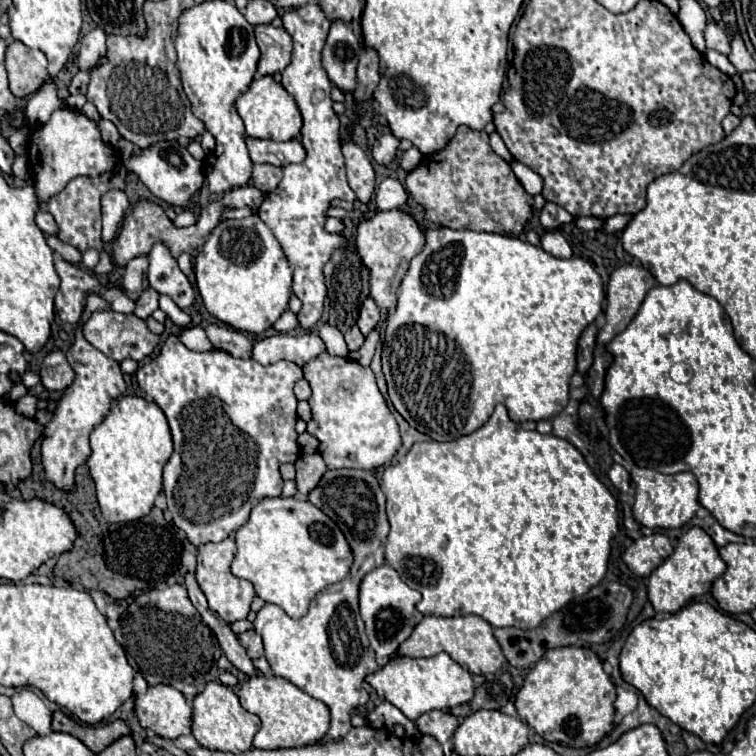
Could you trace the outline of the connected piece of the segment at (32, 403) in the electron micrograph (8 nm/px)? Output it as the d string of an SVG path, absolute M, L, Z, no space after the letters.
M31 394L19 398L19 400L15 402L15 412L19 412L21 416L31 416L31 418L33 418L35 412L37 412L37 398L31 396Z

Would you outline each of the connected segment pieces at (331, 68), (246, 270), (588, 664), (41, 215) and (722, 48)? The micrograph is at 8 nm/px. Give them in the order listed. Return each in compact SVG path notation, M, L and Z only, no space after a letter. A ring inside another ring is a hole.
M333 22L325 48L323 48L323 68L329 74L329 80L345 94L353 94L357 80L357 50L361 50L363 44L353 34L351 26L345 22Z
M257 214L243 218L243 220L225 220L221 222L209 236L209 240L203 244L195 258L195 276L197 276L197 288L203 298L205 308L211 316L217 320L249 334L261 334L287 310L287 302L291 298L291 280L293 272L289 266L289 260L279 248L279 242L275 240L273 232L265 226L263 220L259 220Z
M565 646L565 648L549 650L533 666L533 670L525 676L525 682L517 694L515 706L517 706L519 718L525 720L547 742L557 742L557 744L571 746L571 748L587 748L587 746L597 746L615 728L615 724L613 724L615 698L617 698L615 684L605 674L603 662L599 660L599 656L589 648Z
M43 210L37 212L37 226L39 226L45 234L49 234L49 236L57 236L57 232L59 232L53 216L51 216L51 214L45 214Z
M715 22L707 24L707 28L705 28L705 42L707 42L707 48L717 50L717 52L721 52L725 56L731 52L727 30L725 28L719 28Z

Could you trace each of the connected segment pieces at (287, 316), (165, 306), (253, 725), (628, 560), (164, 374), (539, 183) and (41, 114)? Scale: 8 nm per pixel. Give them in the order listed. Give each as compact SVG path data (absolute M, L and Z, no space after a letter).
M287 310L287 312L273 324L273 330L279 332L279 334L289 332L289 330L295 330L295 328L297 328L297 318L295 318L295 314L289 312L289 310Z
M159 296L159 308L167 314L167 318L169 318L175 326L179 326L179 328L191 326L191 316L185 314L169 296Z
M209 682L203 692L199 692L193 700L193 720L191 732L195 740L209 750L221 752L245 752L253 746L253 736L259 730L261 720L255 714L249 714L241 704L235 692L221 682Z
M651 534L635 540L625 552L623 562L635 576L649 576L667 556L671 556L673 546L665 534Z
M177 336L167 340L167 352L163 350L161 356L137 370L141 390L165 412L173 434L175 450L163 470L163 490L175 526L185 530L191 544L225 540L247 522L255 500L281 494L283 478L279 466L299 458L295 432L297 398L293 394L299 378L303 378L303 372L297 364L277 362L261 366L253 358L235 358L223 350L193 352Z
M517 160L511 162L511 168L513 168L515 176L519 178L519 182L523 184L523 188L525 188L531 196L535 196L535 194L541 192L541 188L543 188L543 178L541 178L537 172L533 172L531 168L527 168L525 164L521 164L521 162L517 162Z
M45 82L41 86L41 90L35 92L35 96L27 102L27 108L25 108L25 118L27 118L27 126L31 130L43 126L49 118L51 118L51 112L55 108L61 108L63 102L57 98L55 94L55 86L53 82Z

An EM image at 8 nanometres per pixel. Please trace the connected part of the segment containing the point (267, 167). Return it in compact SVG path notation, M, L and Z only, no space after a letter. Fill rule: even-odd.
M253 164L251 184L255 188L259 188L261 192L265 192L265 194L273 192L279 186L281 178L283 178L283 172L277 166L273 166L273 164Z

